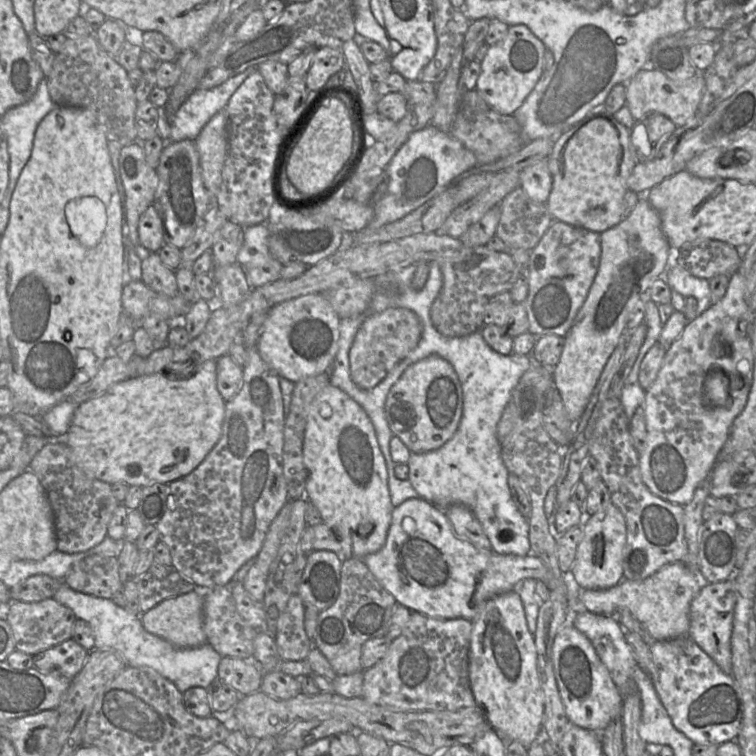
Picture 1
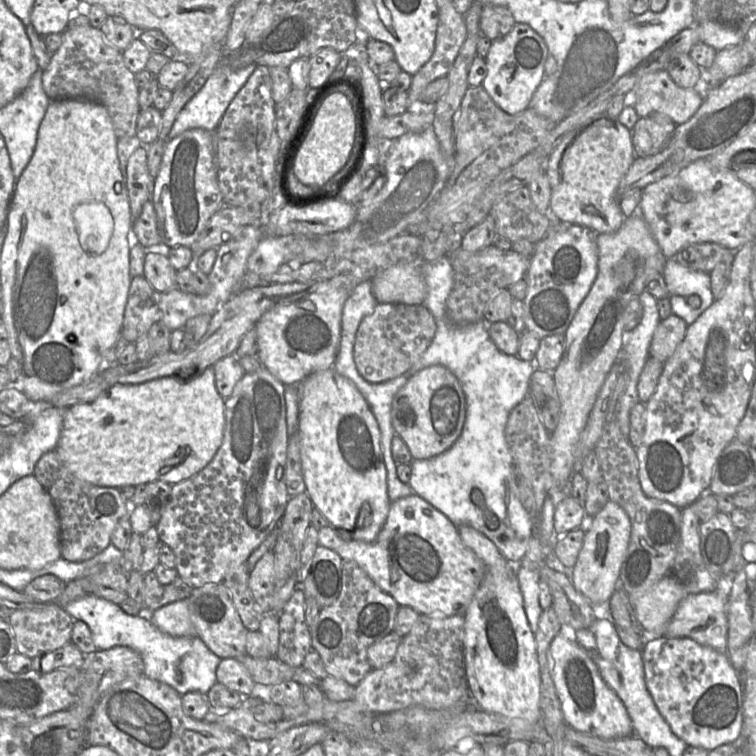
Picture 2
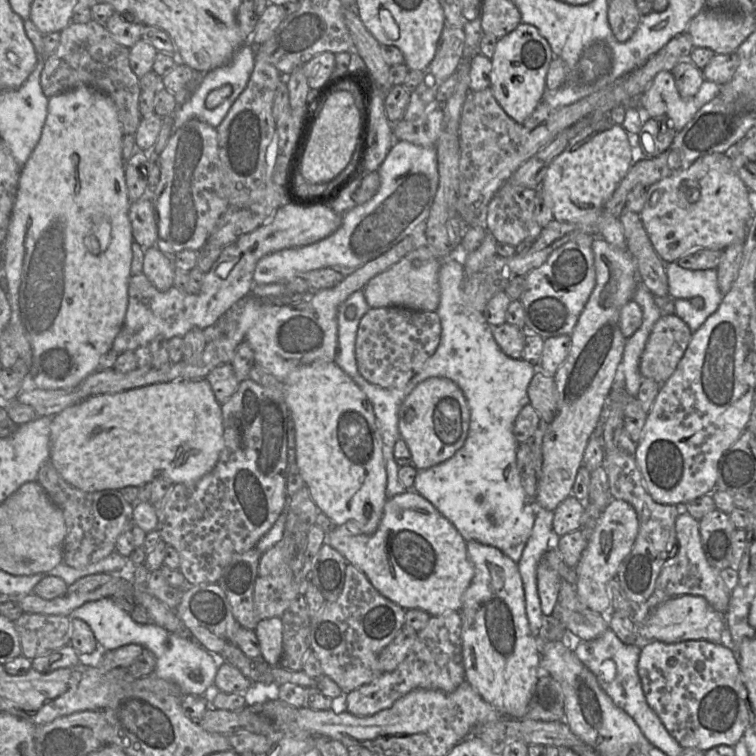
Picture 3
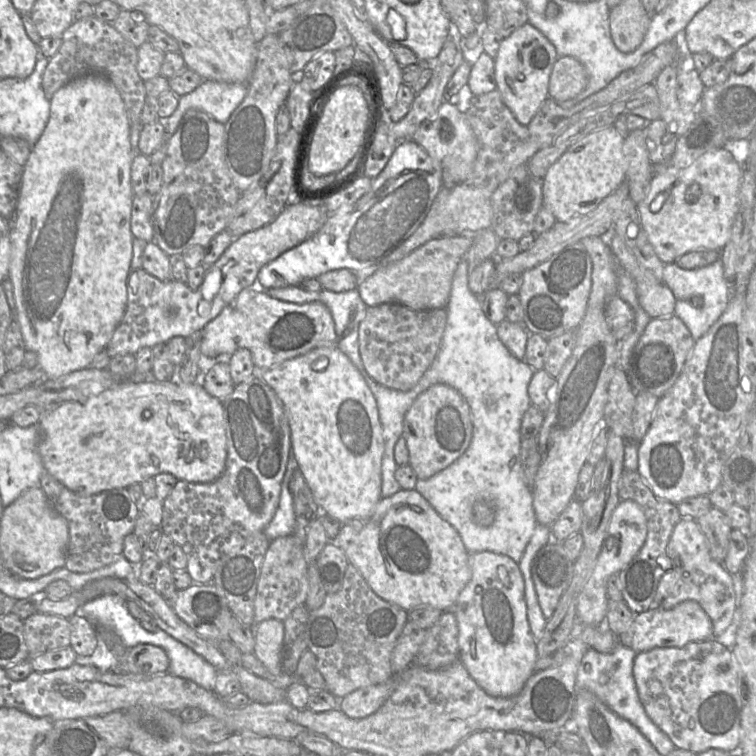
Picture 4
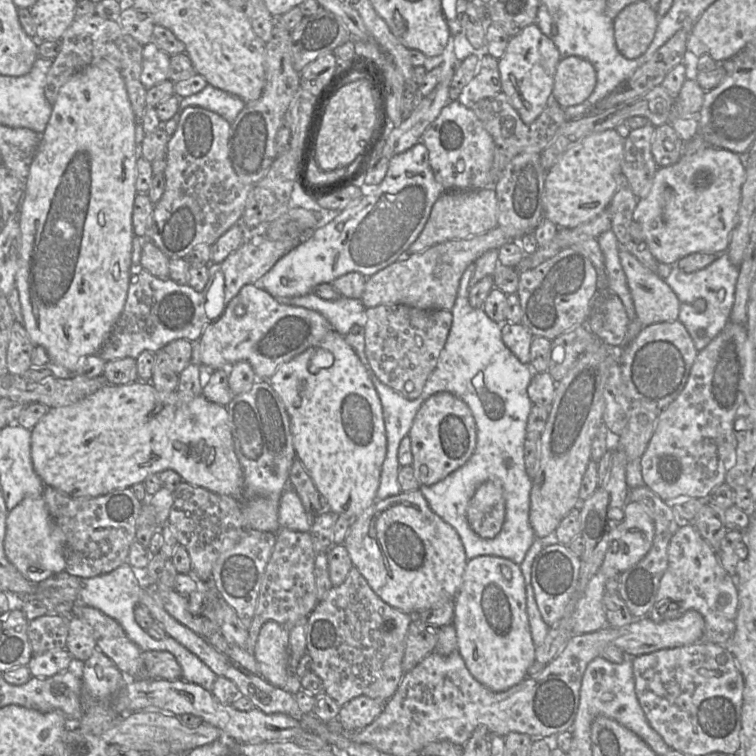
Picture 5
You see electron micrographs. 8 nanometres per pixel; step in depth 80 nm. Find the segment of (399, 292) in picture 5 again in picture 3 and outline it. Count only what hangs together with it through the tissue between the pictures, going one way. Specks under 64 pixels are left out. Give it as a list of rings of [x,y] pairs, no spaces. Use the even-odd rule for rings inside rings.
[[[421,246],[398,263],[372,277],[363,288],[371,308],[401,306],[411,310],[436,311],[440,302],[438,272],[443,259],[438,259],[427,246]]]

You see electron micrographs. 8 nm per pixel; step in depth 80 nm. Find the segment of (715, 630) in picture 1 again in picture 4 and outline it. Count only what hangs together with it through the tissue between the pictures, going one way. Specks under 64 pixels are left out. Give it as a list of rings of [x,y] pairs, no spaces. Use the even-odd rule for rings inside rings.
[[[686,600],[669,610],[651,607],[645,612],[635,614],[630,628],[616,637],[619,643],[640,653],[655,647],[683,647],[690,642],[711,639],[713,624],[699,603]]]

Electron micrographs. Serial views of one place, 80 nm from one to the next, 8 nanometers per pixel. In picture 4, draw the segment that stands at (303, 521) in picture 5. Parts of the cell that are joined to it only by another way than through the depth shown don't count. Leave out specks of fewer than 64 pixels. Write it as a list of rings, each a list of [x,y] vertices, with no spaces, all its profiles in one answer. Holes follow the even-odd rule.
[[[291,449],[287,470],[282,481],[282,490],[278,508],[272,521],[263,530],[264,534],[270,541],[293,534],[296,519],[293,507],[293,495],[290,491],[289,483],[297,468],[298,464],[293,450]]]

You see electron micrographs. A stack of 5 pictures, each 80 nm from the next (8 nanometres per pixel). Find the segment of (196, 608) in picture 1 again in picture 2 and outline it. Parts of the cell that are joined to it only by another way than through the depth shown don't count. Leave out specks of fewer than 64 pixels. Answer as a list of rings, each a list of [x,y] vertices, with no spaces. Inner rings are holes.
[[[189,600],[167,604],[149,615],[151,622],[162,632],[173,637],[196,637],[197,632],[191,621]]]

